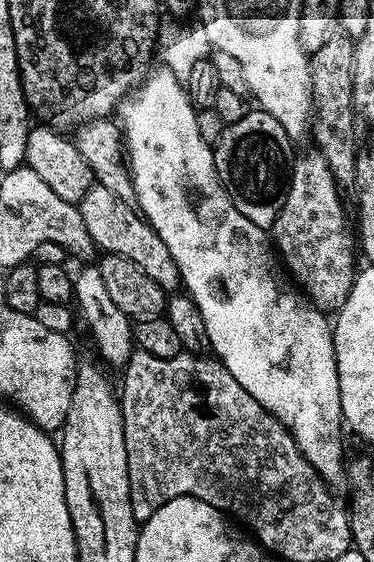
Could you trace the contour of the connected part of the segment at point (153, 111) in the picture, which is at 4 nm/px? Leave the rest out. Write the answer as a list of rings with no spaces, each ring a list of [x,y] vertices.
[[[150,70],[140,84],[134,87],[119,104],[119,116],[121,115],[119,126],[124,138],[124,150],[127,152],[127,168],[136,195],[136,206],[143,218],[159,233],[163,245],[167,245],[169,256],[173,258],[177,271],[181,274],[184,290],[193,296],[195,305],[199,305],[199,313],[203,313],[205,337],[211,351],[213,347],[212,354],[225,366],[227,373],[231,373],[231,377],[235,377],[235,381],[239,381],[239,385],[243,385],[243,389],[247,389],[247,393],[251,393],[251,397],[255,397],[255,401],[259,401],[259,405],[263,405],[263,409],[272,413],[293,434],[295,445],[299,445],[303,457],[307,457],[307,461],[321,474],[321,478],[330,485],[336,485],[340,479],[342,482],[346,478],[347,454],[345,455],[345,447],[341,444],[343,420],[341,418],[341,398],[339,397],[339,373],[335,361],[335,345],[333,344],[333,329],[330,320],[325,320],[328,319],[326,312],[313,306],[296,286],[288,287],[281,280],[282,268],[279,266],[274,244],[271,242],[266,228],[247,221],[247,217],[243,217],[243,213],[239,213],[239,209],[235,209],[231,197],[225,191],[225,186],[221,184],[221,177],[217,174],[217,166],[213,160],[213,147],[207,141],[203,141],[203,137],[199,137],[198,109],[189,98],[189,92],[174,71],[160,70]]]

